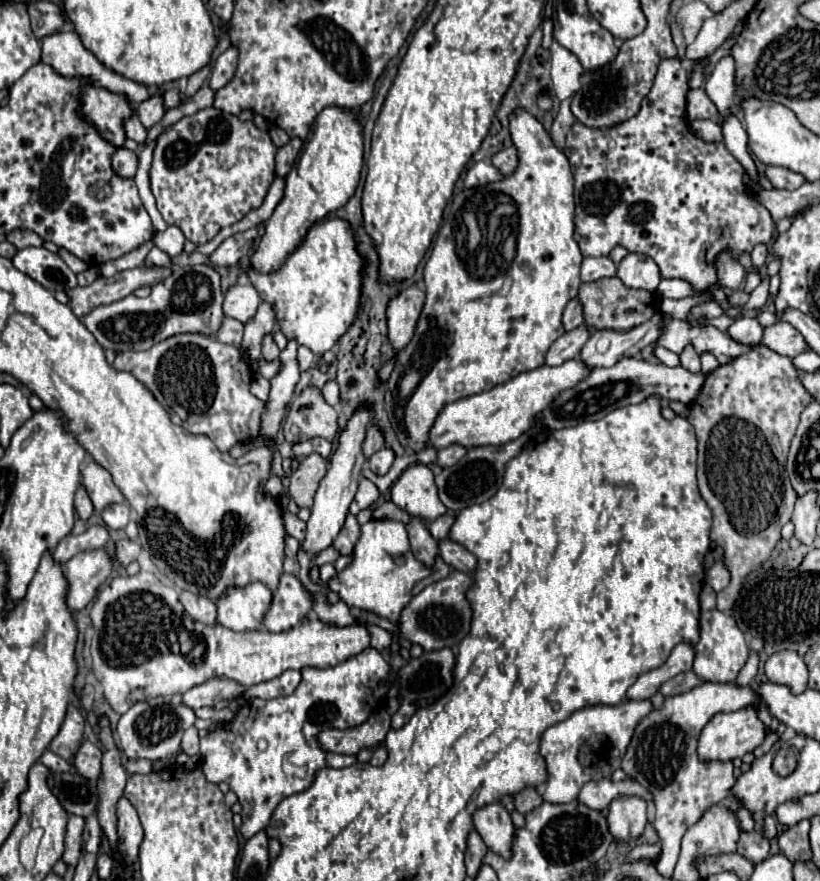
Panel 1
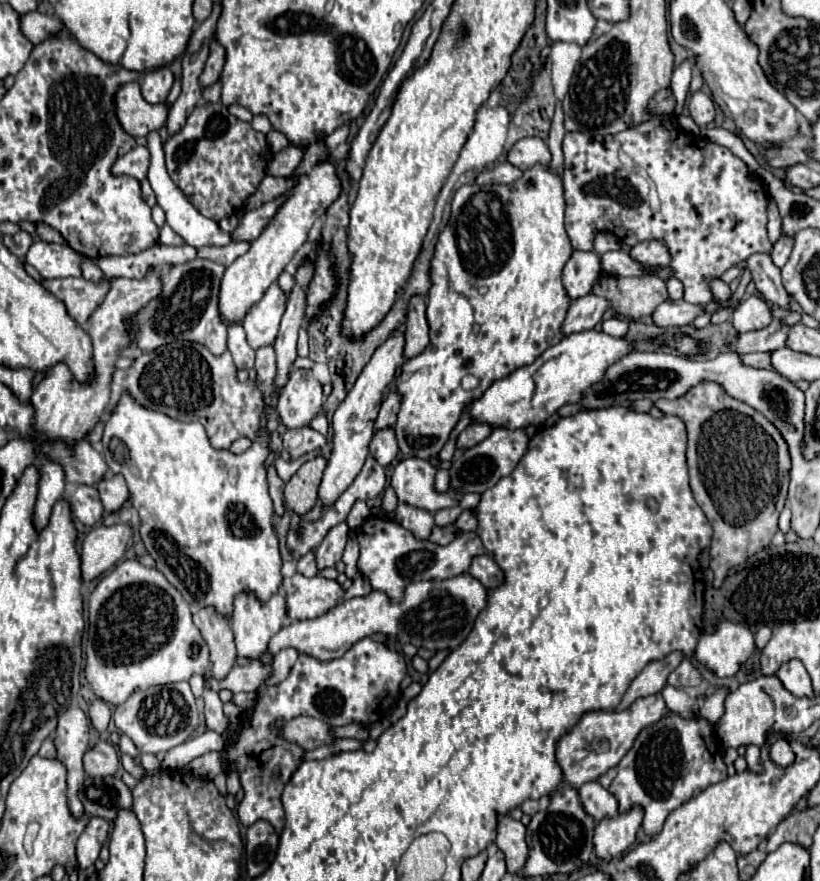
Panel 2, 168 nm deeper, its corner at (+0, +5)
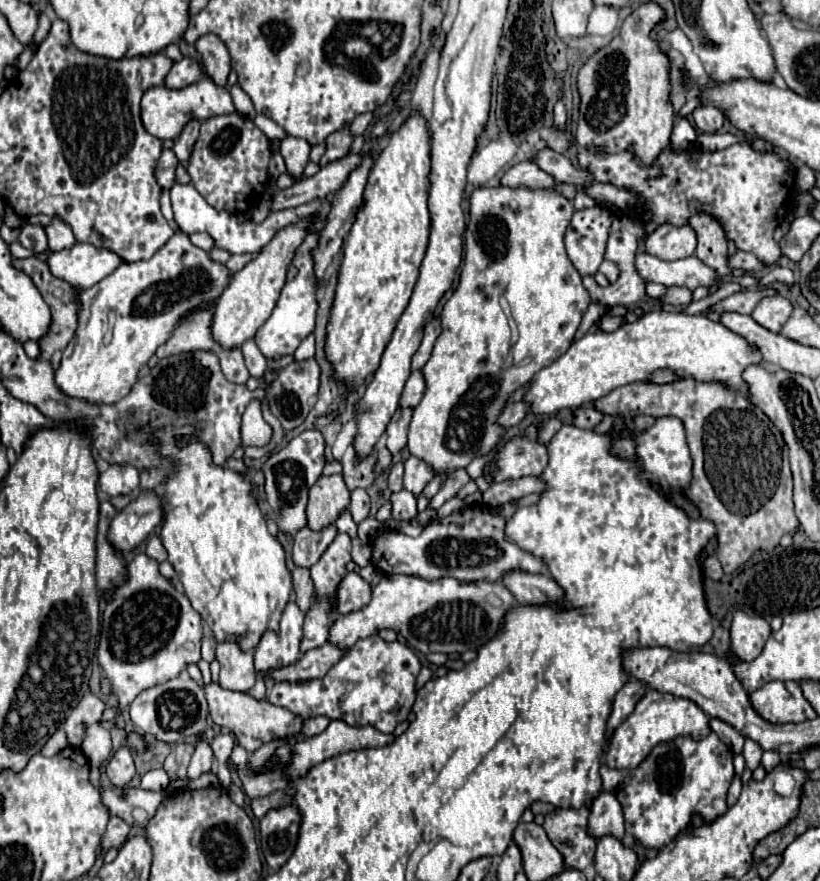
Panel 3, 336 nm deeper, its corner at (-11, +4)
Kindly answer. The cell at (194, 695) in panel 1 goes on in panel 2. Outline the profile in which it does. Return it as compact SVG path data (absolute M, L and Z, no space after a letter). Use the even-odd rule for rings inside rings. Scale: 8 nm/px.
M252 660L246 666L234 666L228 672L228 676L222 680L210 676L206 680L206 686L214 692L220 692L220 690L230 690L232 694L256 692L262 688L262 680L266 680L266 672L270 672L270 666L262 668L262 664L258 664L258 660Z

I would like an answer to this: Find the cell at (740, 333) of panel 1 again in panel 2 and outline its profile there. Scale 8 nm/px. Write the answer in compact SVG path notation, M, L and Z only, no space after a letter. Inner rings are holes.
M750 296L748 300L742 300L732 314L732 324L738 332L760 330L766 328L770 322L772 322L770 308L760 296Z

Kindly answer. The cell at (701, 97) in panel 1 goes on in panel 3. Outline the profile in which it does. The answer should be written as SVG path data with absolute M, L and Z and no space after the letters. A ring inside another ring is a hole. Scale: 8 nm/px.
M707 105L707 107L697 107L693 111L693 123L703 133L717 133L723 127L725 117L717 107Z

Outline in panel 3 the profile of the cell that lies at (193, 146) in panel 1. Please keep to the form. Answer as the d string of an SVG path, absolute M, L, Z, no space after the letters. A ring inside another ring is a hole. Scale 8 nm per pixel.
M237 113L219 115L201 123L201 135L193 147L187 171L191 175L191 185L211 207L227 213L237 213L257 205L259 197L263 195L269 181L269 157L271 141L259 127L255 127L253 121Z

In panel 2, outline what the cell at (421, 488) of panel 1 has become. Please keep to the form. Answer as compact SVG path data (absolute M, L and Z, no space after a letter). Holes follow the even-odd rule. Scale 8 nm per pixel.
M404 458L390 480L390 486L394 488L398 502L424 508L428 512L438 512L442 508L454 506L456 502L452 494L440 494L434 488L436 468L428 460L418 458Z

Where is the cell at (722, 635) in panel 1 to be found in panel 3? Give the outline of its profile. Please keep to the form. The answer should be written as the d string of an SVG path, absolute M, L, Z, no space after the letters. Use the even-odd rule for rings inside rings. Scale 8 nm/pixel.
M743 611L733 613L731 649L739 659L753 661L761 653L769 635L771 635L771 627L763 617L749 615Z

